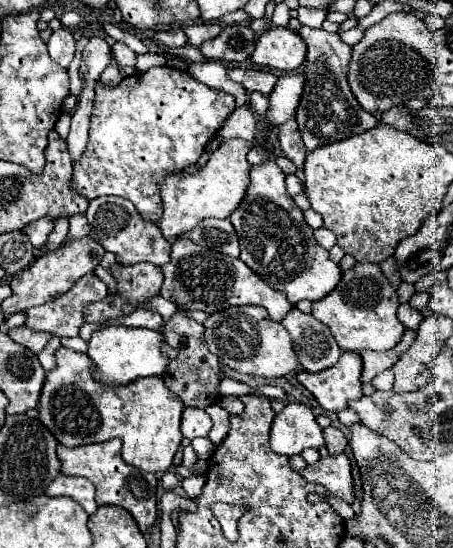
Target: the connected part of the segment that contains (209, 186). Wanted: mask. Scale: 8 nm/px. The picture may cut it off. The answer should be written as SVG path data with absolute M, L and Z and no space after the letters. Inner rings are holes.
M228 139L220 145L216 153L210 155L208 163L198 169L194 175L184 173L172 173L166 175L160 187L164 213L158 223L162 229L162 235L170 241L186 231L192 231L202 219L216 217L216 219L228 219L234 209L240 205L242 197L246 195L246 189L250 185L250 163L246 159L250 151L250 143L244 139Z

